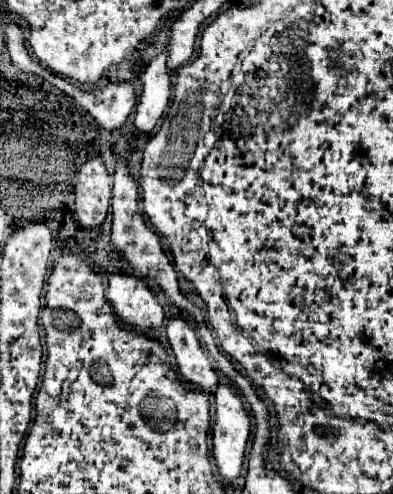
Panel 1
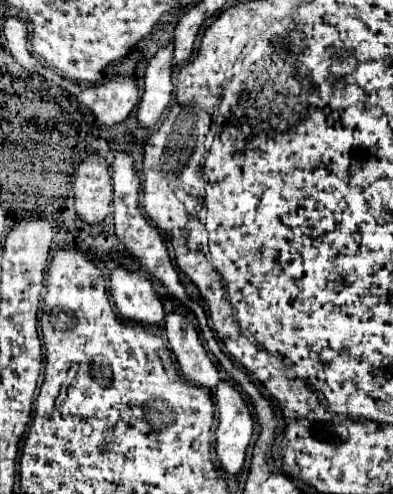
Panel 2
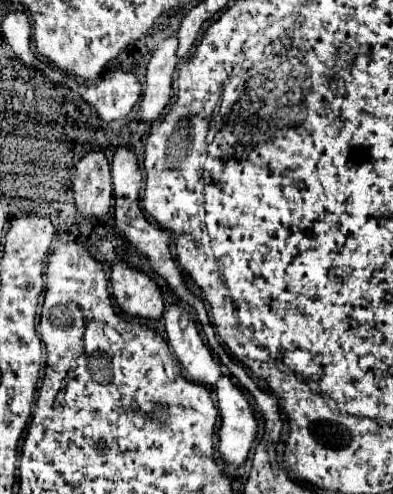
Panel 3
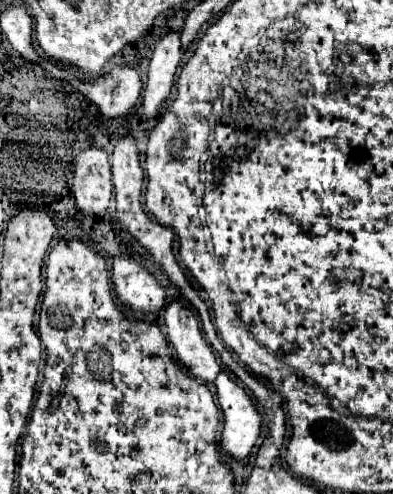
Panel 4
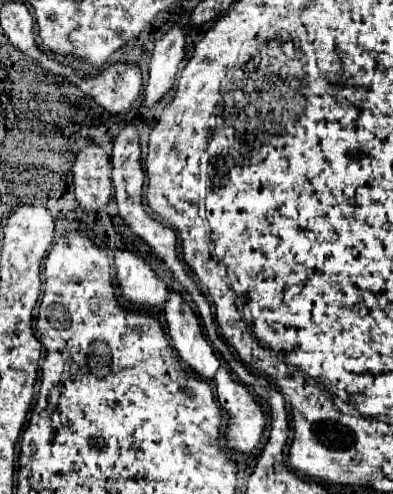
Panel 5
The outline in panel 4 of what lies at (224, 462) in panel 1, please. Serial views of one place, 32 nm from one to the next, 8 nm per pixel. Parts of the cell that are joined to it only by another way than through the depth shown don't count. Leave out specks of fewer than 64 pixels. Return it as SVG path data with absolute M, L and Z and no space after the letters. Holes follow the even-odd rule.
M220 370L214 384L216 384L216 394L218 394L218 404L226 416L224 430L222 430L222 448L228 452L230 458L244 460L258 442L260 428L262 428L262 416L260 416L256 404L252 402L250 394L238 382L234 382L224 370Z

